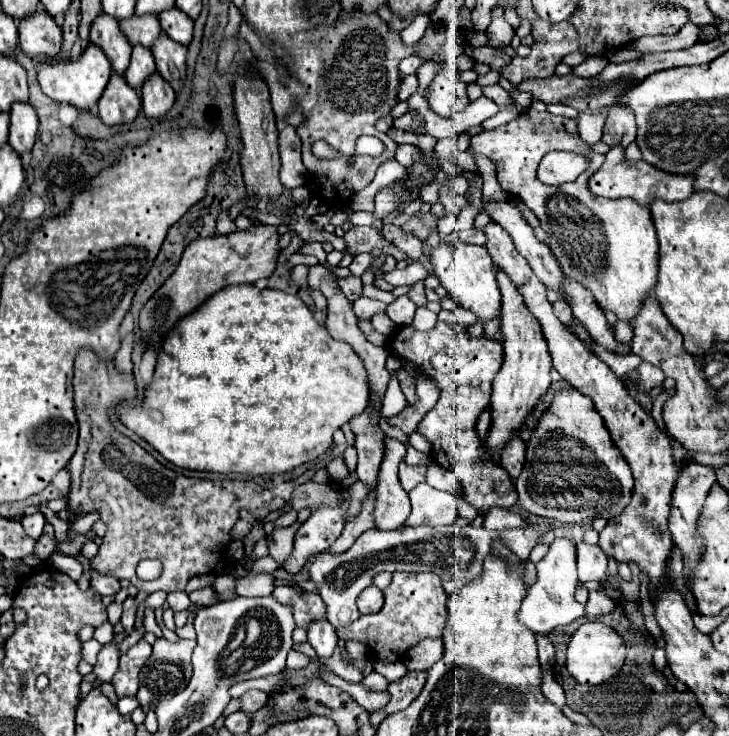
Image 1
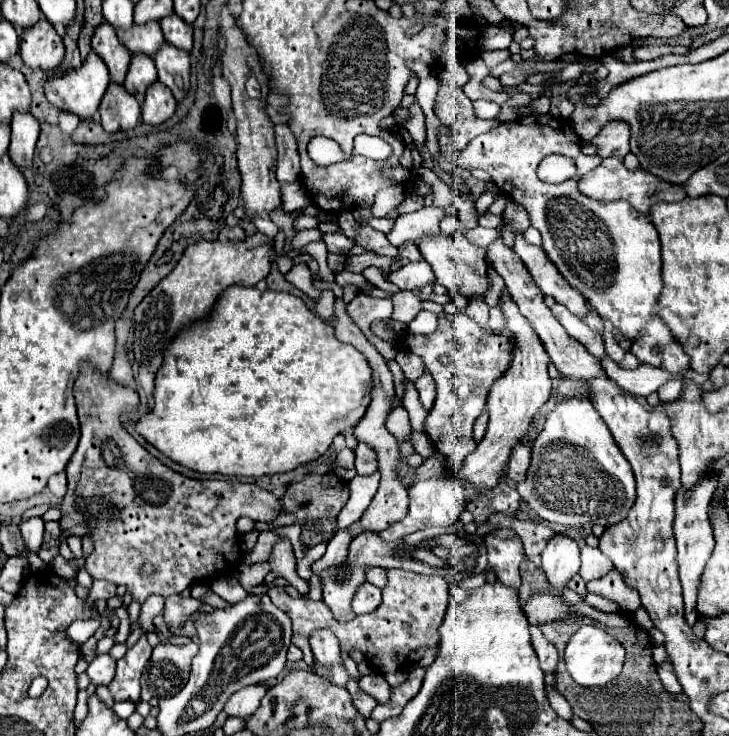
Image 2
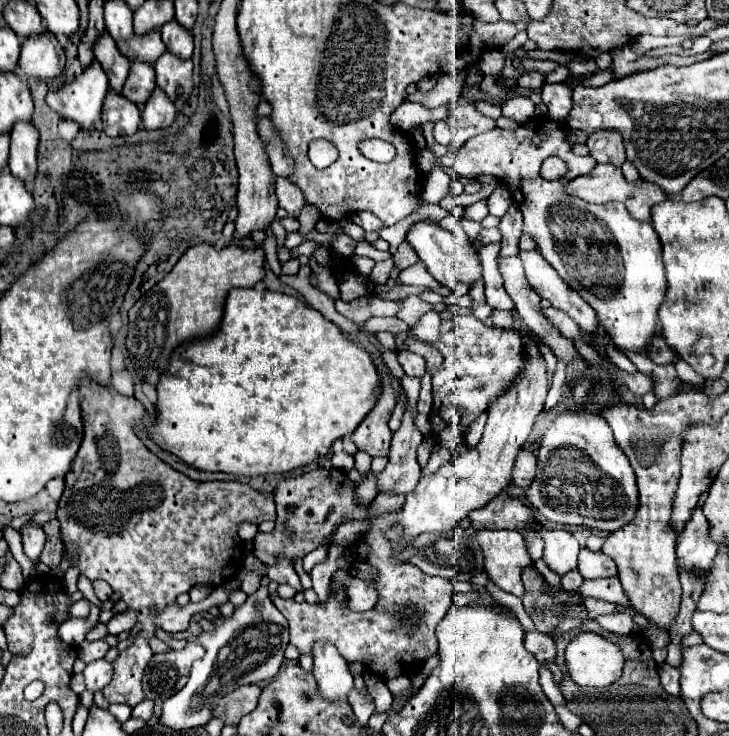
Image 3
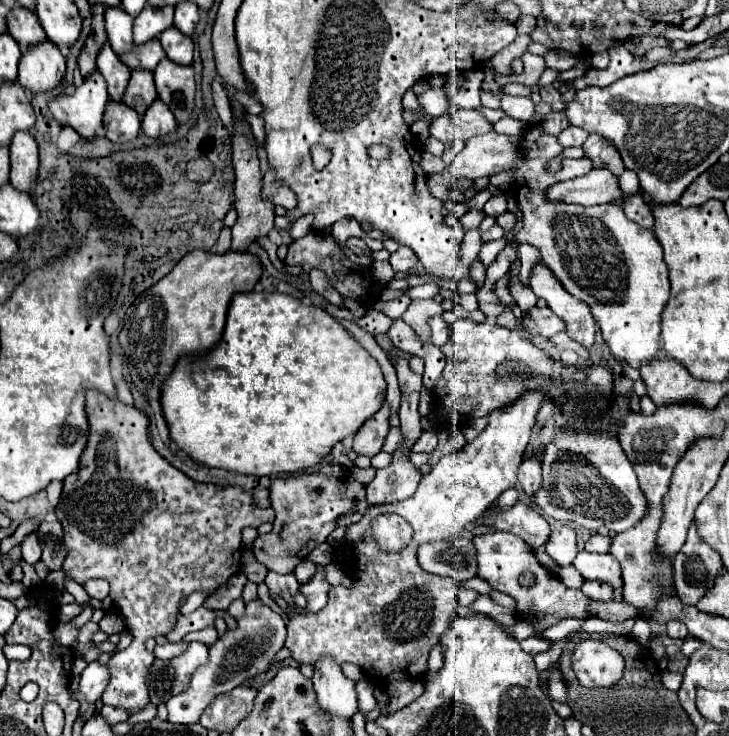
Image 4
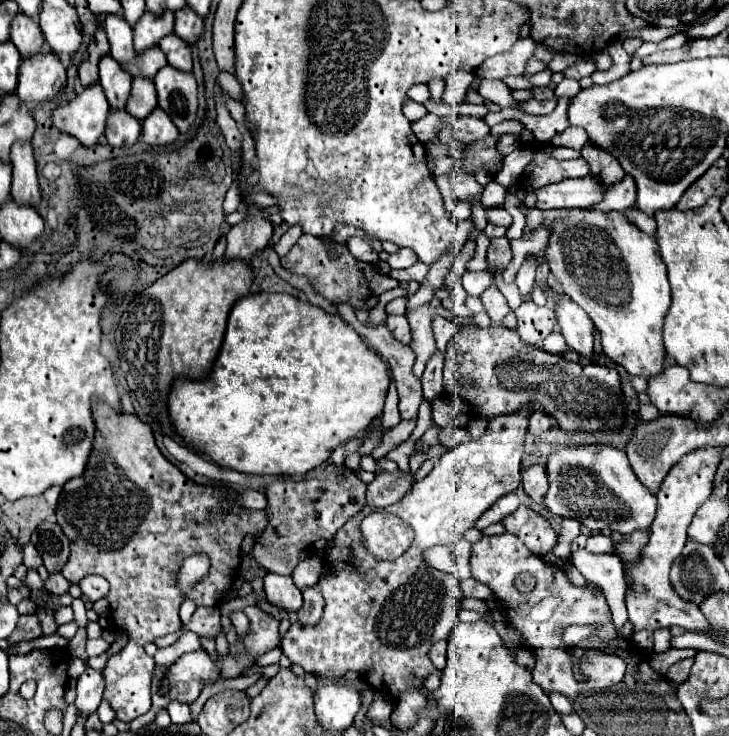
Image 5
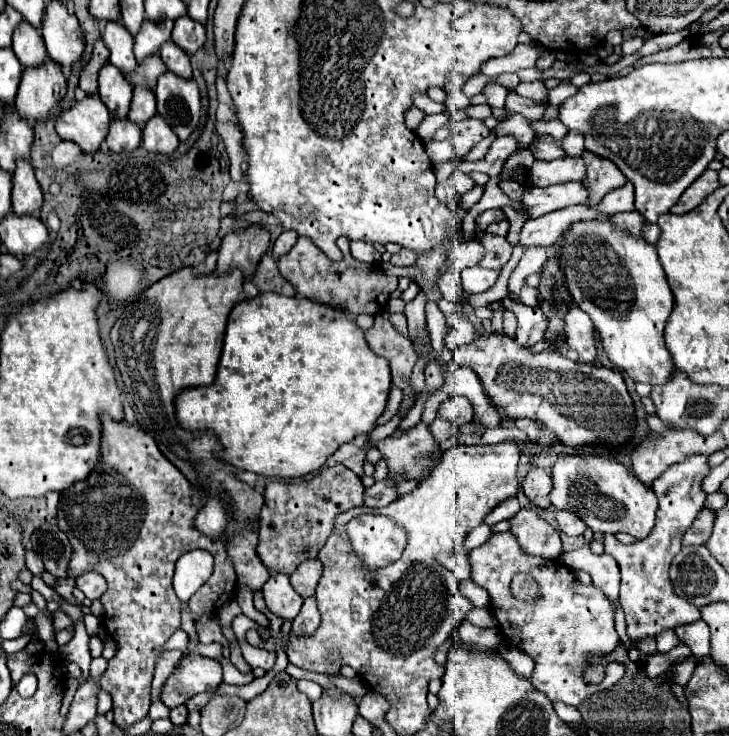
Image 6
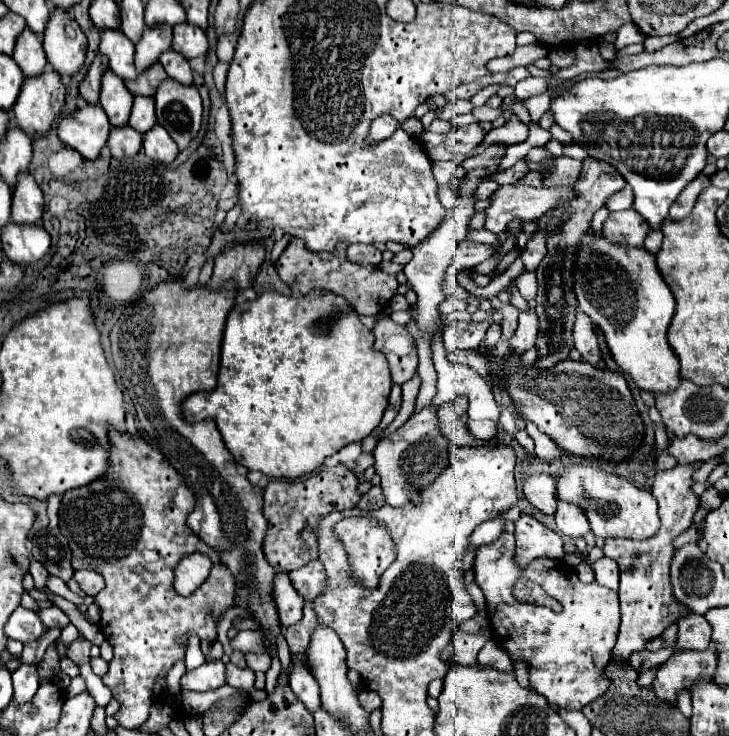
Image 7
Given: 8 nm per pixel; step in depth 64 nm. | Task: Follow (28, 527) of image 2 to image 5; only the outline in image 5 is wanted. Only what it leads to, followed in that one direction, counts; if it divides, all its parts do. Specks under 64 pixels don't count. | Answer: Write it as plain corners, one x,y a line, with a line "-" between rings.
28,542
24,548
22,548
22,552
24,552
24,566
26,568
32,568
32,570
38,570
40,566
42,566
42,560
40,560
40,554
36,552
36,548

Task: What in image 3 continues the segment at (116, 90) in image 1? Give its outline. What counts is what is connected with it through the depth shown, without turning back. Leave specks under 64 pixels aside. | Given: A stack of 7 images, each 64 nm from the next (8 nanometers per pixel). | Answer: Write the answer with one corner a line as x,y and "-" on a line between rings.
108,92
102,108
102,124
104,124
104,132
110,138
132,136
140,128
140,112
136,104
124,100
124,96
116,96
116,92

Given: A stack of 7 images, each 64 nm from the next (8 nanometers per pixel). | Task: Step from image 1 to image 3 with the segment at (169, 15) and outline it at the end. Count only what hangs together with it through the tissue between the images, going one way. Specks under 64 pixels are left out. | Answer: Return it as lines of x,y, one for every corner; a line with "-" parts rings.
176,20
164,24
164,28
160,30
160,34
162,34
162,42
166,44
168,52
172,52
174,56
178,56
182,60
192,58
192,48
194,48
192,34
188,30
180,28
176,24

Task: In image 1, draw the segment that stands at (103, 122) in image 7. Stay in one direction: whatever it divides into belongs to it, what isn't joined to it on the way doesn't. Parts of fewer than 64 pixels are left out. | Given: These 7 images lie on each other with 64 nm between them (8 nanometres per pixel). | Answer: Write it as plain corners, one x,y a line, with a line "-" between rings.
94,44
88,46
88,50
82,52
82,56
74,62
42,62
38,64
38,82
42,86
42,92
52,98
54,102
70,104
78,110
90,110
98,104
108,80
110,80
112,68
108,64
108,58
96,48

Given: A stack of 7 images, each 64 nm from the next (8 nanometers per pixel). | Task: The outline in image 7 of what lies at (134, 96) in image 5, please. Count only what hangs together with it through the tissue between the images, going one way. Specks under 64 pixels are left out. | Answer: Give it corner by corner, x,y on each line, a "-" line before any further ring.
144,96
134,98
134,108
132,108
128,126
132,126
140,134
146,134
148,130
154,128
154,124
156,124
156,118
154,118
154,100
148,100

